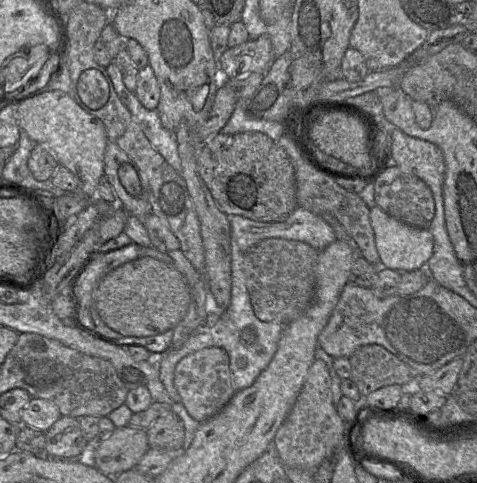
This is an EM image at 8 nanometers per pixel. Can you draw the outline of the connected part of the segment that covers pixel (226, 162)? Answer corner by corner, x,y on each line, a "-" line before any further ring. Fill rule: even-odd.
244,132
233,135
217,133
202,144
201,148
197,153
196,163
199,176
208,188
211,196
215,201
216,206
221,212
223,212
227,216
242,216
253,221
266,223
284,222
298,206
296,199
296,181
294,164
290,160
285,150
266,134
263,134
261,132

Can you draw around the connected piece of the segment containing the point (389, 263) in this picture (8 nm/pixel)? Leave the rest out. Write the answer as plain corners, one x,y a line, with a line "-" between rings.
377,205
370,209
370,222
383,267
399,272
425,269
434,248
434,238
428,229
407,225
391,217

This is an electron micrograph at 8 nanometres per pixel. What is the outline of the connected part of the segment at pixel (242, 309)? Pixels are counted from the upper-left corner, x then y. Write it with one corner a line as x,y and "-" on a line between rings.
231,239
231,301
222,312
217,324
208,328
205,324
189,337
180,346
170,347
161,356
155,357
159,368
159,379
173,400
171,410
184,424
184,442
182,450
187,450
194,439
200,422
192,418
183,404
174,384
174,371
177,363
185,356
208,347
219,347
226,351
229,357
229,368
232,374
234,391
250,387
260,373
269,365
278,346
285,325
277,322
263,322
254,314
250,297
246,288
246,279
243,271
244,253
239,249
235,240

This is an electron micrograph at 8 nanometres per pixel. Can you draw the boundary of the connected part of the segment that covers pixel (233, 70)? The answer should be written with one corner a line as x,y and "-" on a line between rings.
267,35
228,48
221,55
219,67
225,79
236,78
247,72
264,74
275,60
272,43

